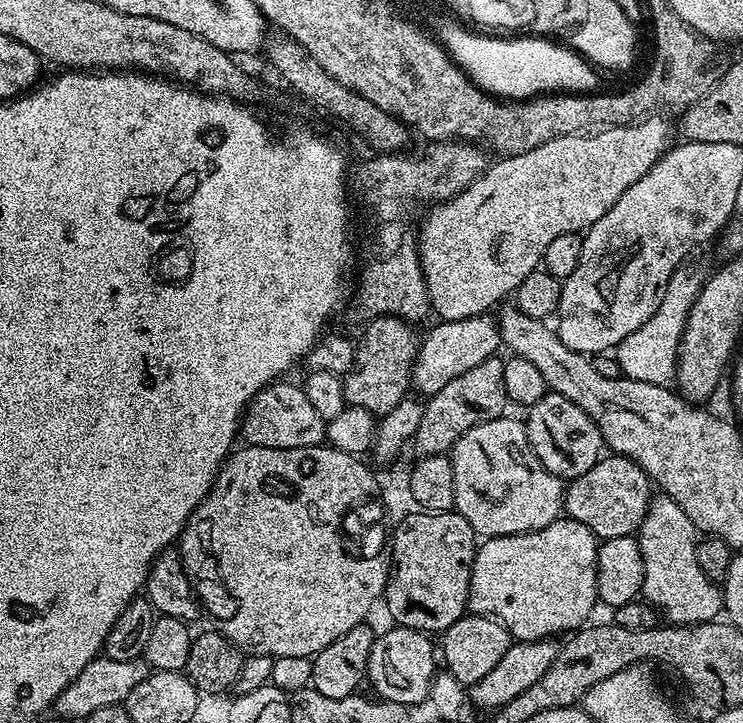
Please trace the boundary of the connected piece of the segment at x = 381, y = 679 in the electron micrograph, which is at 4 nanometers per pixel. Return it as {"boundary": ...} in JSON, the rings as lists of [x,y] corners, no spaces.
{"boundary":[[[396,628],[376,637],[374,646],[370,646],[367,683],[379,699],[390,704],[424,704],[430,694],[432,679],[438,671],[438,652],[432,649],[433,637],[426,632],[413,628]]]}

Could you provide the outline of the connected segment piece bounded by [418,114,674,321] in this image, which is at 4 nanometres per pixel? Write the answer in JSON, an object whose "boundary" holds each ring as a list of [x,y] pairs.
{"boundary":[[[652,114],[631,124],[604,126],[593,136],[577,134],[559,136],[534,150],[517,156],[504,156],[497,164],[489,163],[465,192],[453,200],[437,203],[418,224],[420,245],[420,269],[428,287],[428,302],[433,313],[441,321],[465,320],[471,316],[491,313],[501,302],[513,295],[526,274],[541,267],[546,246],[558,238],[558,234],[583,233],[592,227],[606,210],[652,169],[660,157],[668,151],[674,140],[673,125],[663,120],[663,115]]]}

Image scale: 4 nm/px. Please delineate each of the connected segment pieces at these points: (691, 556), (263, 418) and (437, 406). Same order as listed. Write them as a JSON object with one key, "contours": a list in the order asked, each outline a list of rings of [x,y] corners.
{"contours":[[[[653,495],[640,523],[638,539],[644,563],[640,587],[643,603],[651,605],[661,617],[664,615],[669,625],[705,624],[707,620],[717,619],[721,615],[724,607],[721,585],[702,574],[696,553],[696,527],[690,518],[686,518],[686,510],[682,510],[674,498]]],[[[284,383],[267,384],[248,405],[239,430],[245,445],[263,448],[315,448],[325,443],[326,421],[314,410],[303,387],[299,383]]],[[[498,356],[484,359],[427,399],[422,420],[412,439],[413,445],[416,444],[420,456],[443,456],[451,451],[462,433],[484,421],[496,420],[505,413],[505,406],[508,406],[508,399],[505,394],[504,360]]]]}

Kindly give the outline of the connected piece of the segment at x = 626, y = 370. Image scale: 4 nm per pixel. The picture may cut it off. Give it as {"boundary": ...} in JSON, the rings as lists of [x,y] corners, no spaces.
{"boundary":[[[688,266],[677,268],[672,273],[655,314],[645,324],[638,326],[634,334],[630,334],[621,344],[616,345],[614,357],[620,364],[621,373],[629,380],[667,385],[675,377],[676,355],[680,349],[680,339],[684,333],[686,318],[701,287],[701,277],[696,277]]]}

